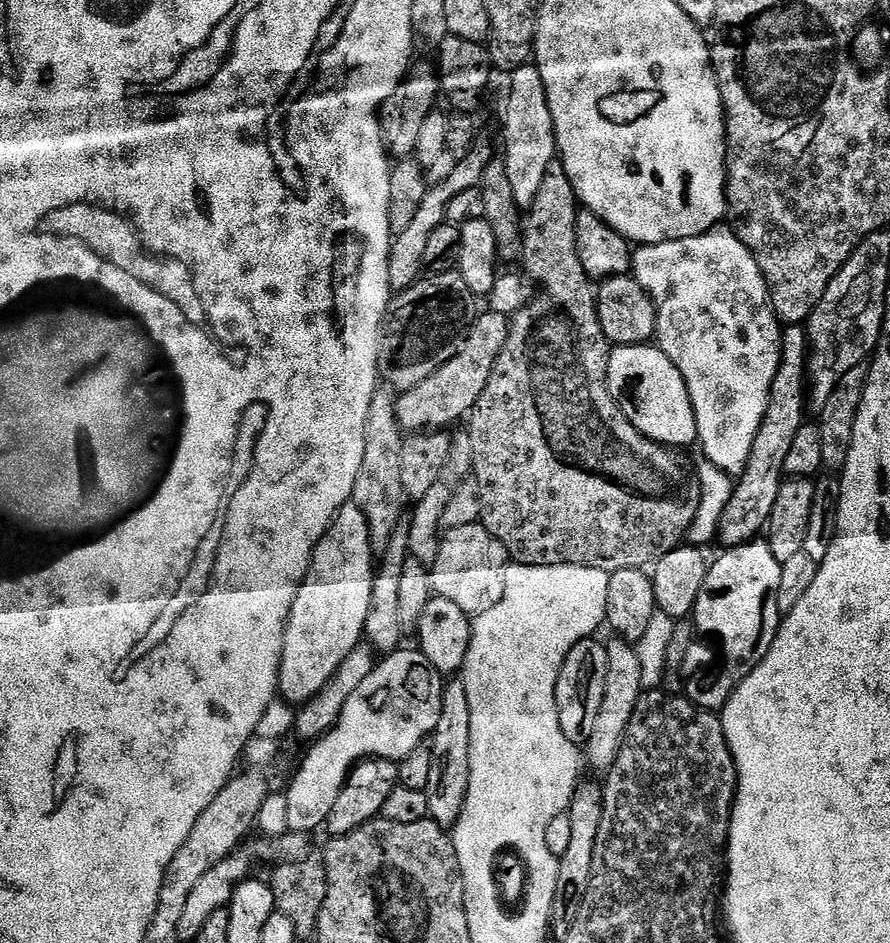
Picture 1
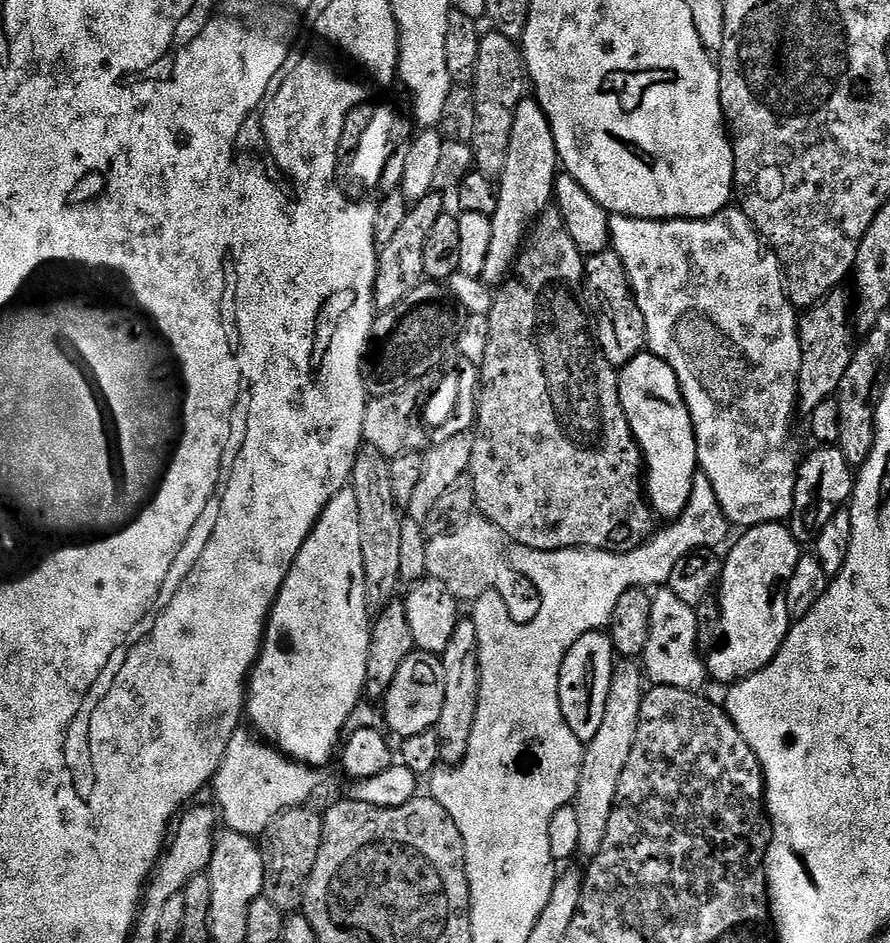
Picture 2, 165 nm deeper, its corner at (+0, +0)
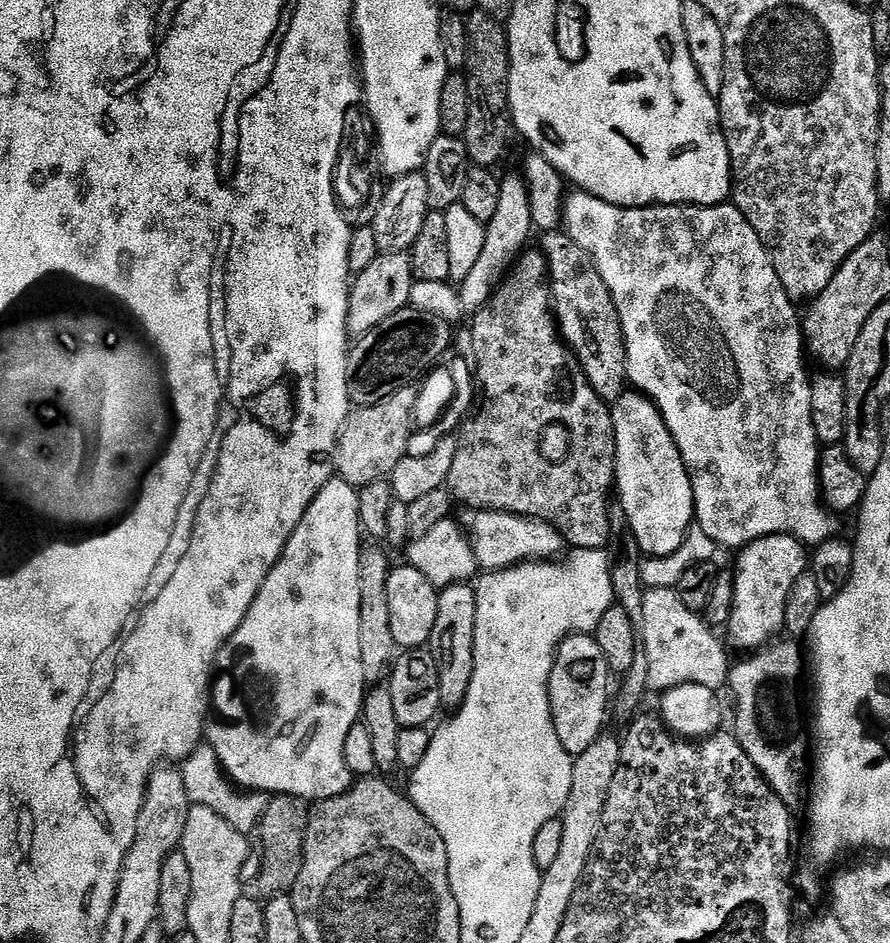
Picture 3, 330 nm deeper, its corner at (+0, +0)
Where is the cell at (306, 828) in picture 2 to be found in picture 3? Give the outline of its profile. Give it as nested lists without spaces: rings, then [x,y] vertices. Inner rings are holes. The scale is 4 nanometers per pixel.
[[[276,794],[267,801],[258,825],[260,865],[256,868],[256,877],[250,888],[250,894],[256,900],[267,902],[276,896],[291,893],[294,882],[298,882],[298,874],[302,874],[304,835],[308,829],[309,811],[309,801],[303,800],[301,796]]]

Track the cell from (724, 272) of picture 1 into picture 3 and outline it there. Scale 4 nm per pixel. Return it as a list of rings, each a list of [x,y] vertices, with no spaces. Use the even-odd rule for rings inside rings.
[[[573,191],[564,202],[563,231],[582,250],[592,255],[602,282],[612,295],[614,306],[618,310],[620,325],[624,334],[626,358],[628,359],[628,384],[635,391],[645,395],[656,403],[656,409],[662,414],[674,442],[692,477],[694,502],[696,503],[695,523],[718,546],[743,550],[755,540],[767,536],[791,534],[805,546],[817,546],[835,537],[837,517],[822,503],[820,491],[820,457],[822,445],[816,433],[814,414],[812,413],[812,380],[804,369],[806,341],[802,327],[801,313],[796,313],[797,305],[778,278],[778,270],[772,261],[763,240],[750,226],[735,203],[715,204],[712,208],[685,206],[683,204],[657,204],[650,208],[620,208],[591,196],[588,192]]]

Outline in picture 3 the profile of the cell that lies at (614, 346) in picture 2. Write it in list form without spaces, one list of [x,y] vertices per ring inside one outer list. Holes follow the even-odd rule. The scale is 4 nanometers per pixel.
[[[563,230],[546,232],[543,233],[542,239],[544,239],[542,251],[548,260],[548,274],[552,281],[552,307],[556,314],[561,337],[573,352],[579,354],[580,365],[584,367],[584,372],[588,375],[588,380],[594,386],[596,393],[605,402],[614,402],[626,391],[628,359],[626,358],[626,346],[618,310],[614,306],[610,290],[606,286],[606,282],[602,282],[602,274],[598,274],[592,255],[586,250],[582,250],[582,246],[578,246],[578,242],[570,239],[567,232]]]

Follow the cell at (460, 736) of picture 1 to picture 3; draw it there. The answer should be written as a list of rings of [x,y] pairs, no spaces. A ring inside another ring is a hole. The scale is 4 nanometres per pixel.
[[[471,583],[452,584],[443,589],[438,598],[438,622],[434,622],[434,634],[430,641],[436,657],[440,686],[440,703],[445,709],[455,710],[470,690],[470,678],[474,674],[474,626],[476,625],[476,590]]]

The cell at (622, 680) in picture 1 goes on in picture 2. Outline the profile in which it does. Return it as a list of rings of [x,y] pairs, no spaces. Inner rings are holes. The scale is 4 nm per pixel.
[[[620,662],[613,667],[610,694],[606,694],[606,715],[602,717],[598,734],[594,734],[585,747],[580,781],[576,787],[574,807],[578,816],[578,852],[581,857],[597,856],[602,850],[602,838],[606,838],[606,826],[610,826],[610,814],[618,794],[618,778],[622,778],[622,770],[626,770],[626,758],[630,758],[634,738],[638,734],[645,691],[646,676],[639,663]]]

